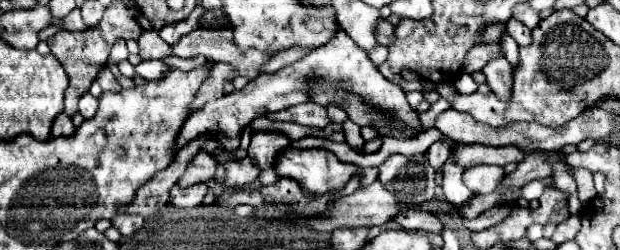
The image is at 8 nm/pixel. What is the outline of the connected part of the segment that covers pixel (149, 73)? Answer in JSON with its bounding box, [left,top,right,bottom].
[135,60,169,80]

